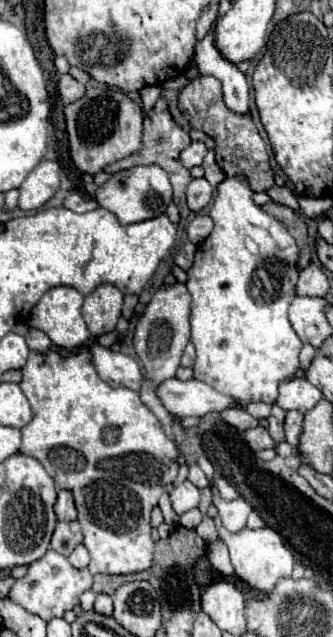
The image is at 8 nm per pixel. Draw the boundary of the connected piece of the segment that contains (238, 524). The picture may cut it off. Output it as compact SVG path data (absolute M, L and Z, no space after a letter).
M215 496L213 504L217 506L219 510L219 516L221 516L221 522L223 522L223 528L227 528L229 532L239 532L245 528L247 524L247 516L253 512L251 504L245 502L243 498L237 498L237 500L221 500Z

